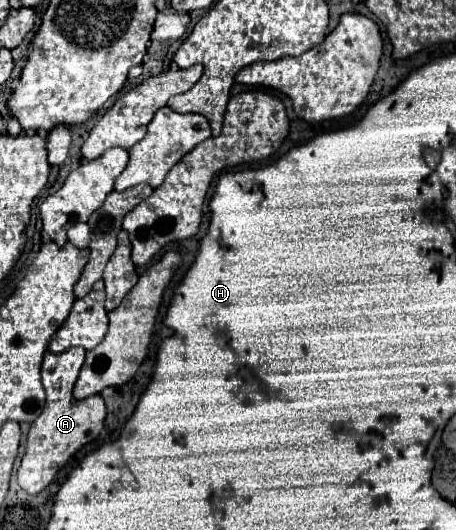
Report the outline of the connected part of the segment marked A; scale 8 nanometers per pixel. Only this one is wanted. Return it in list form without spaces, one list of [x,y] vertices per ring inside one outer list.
[[[72,348],[62,354],[52,354],[52,352],[44,354],[42,384],[46,390],[46,406],[42,414],[32,422],[32,428],[28,432],[26,452],[22,456],[22,464],[16,474],[20,488],[28,494],[42,492],[58,474],[58,470],[70,460],[70,456],[78,452],[84,444],[92,442],[104,426],[106,406],[100,394],[84,400],[76,400],[72,396],[74,382],[80,374],[84,360],[86,360],[84,348]]]

